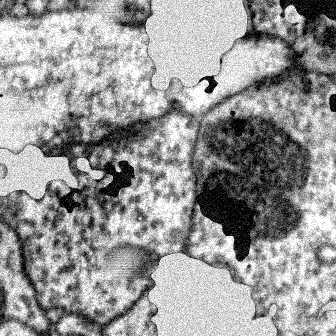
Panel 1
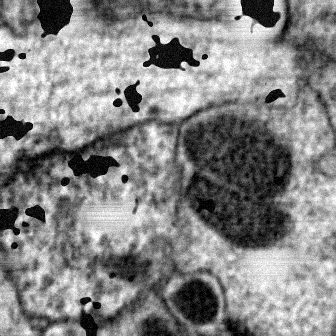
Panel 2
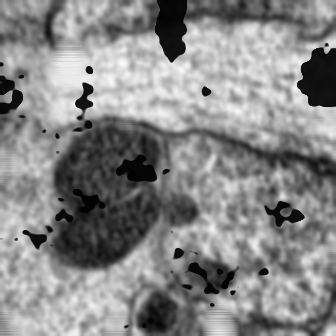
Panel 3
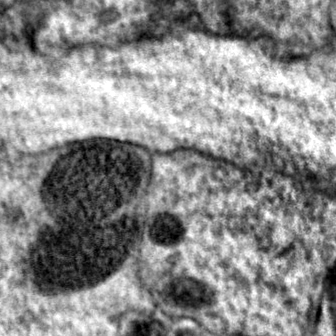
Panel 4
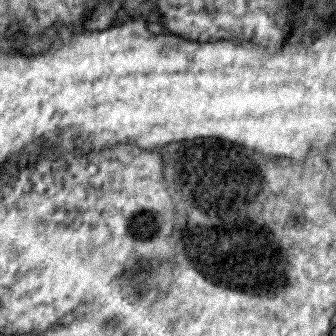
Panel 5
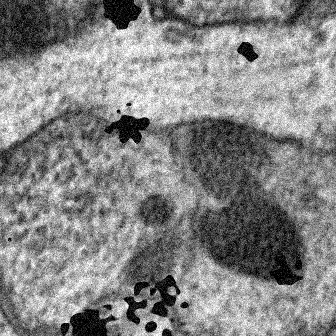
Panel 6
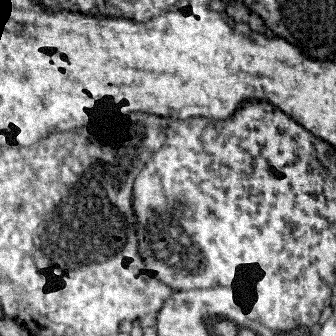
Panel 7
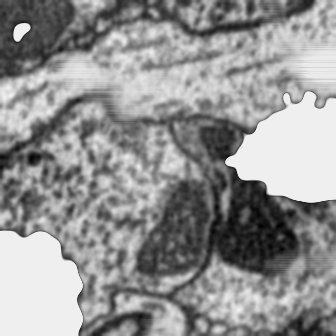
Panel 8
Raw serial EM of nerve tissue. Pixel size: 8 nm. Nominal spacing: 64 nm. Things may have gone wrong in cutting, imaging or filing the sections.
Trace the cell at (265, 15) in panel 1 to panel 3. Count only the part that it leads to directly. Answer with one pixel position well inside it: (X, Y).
(127, 1)

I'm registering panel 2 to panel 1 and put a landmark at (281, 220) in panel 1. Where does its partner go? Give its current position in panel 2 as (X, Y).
(262, 226)

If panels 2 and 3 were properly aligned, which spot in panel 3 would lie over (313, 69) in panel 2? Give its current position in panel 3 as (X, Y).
(27, 89)

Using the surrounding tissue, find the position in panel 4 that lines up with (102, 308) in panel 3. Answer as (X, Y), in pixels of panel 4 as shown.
(87, 326)

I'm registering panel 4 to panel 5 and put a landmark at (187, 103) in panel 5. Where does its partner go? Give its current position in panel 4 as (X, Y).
(126, 105)

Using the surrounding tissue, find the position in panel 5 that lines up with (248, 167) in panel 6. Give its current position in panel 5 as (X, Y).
(238, 185)

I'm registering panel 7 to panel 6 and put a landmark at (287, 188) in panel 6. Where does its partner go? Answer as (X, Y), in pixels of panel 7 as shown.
(51, 181)

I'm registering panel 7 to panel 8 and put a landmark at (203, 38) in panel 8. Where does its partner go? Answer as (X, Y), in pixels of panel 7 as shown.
(137, 31)

